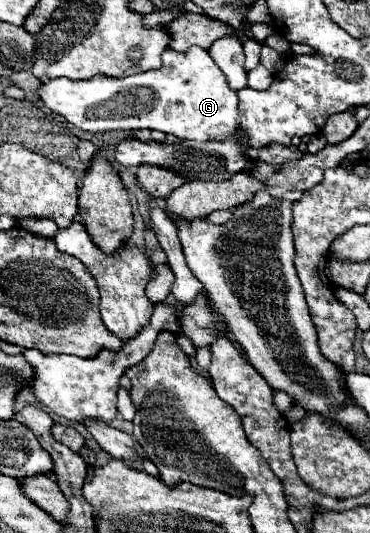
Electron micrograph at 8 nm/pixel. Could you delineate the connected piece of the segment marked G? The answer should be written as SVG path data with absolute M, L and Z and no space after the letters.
M166 48L162 68L126 78L94 76L90 80L46 80L38 88L38 96L50 110L88 132L146 128L172 134L178 140L214 142L226 140L238 130L238 96L230 90L222 70L204 48L188 48L186 52Z

